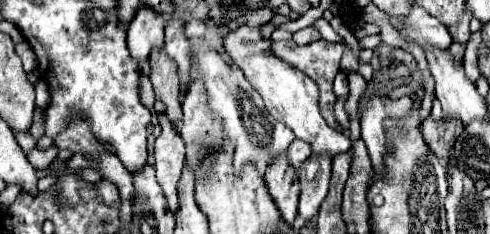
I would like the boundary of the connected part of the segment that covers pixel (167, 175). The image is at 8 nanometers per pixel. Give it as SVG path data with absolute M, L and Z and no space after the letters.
M159 115L159 123L163 127L161 135L155 139L155 175L157 183L163 189L163 195L169 203L169 211L177 217L179 197L177 197L177 181L181 177L183 161L185 161L185 145L177 131L173 131L169 119Z

